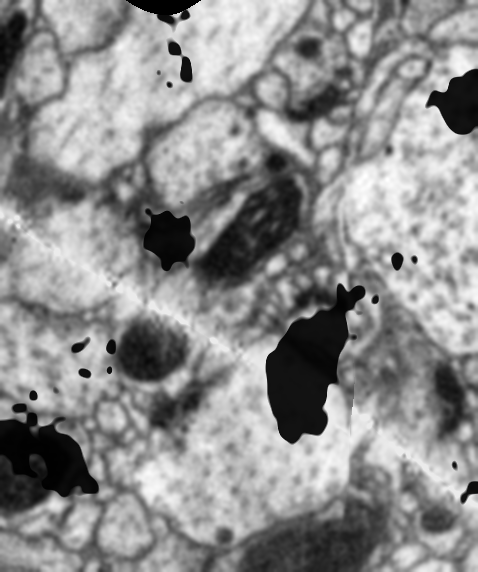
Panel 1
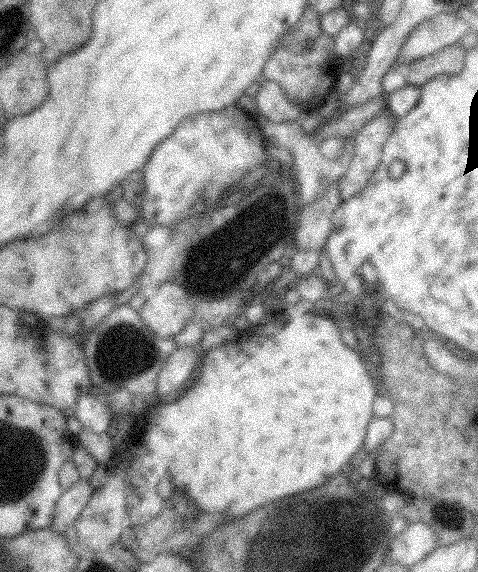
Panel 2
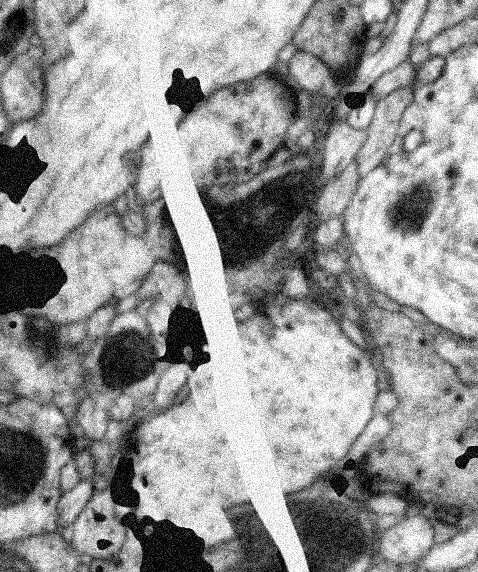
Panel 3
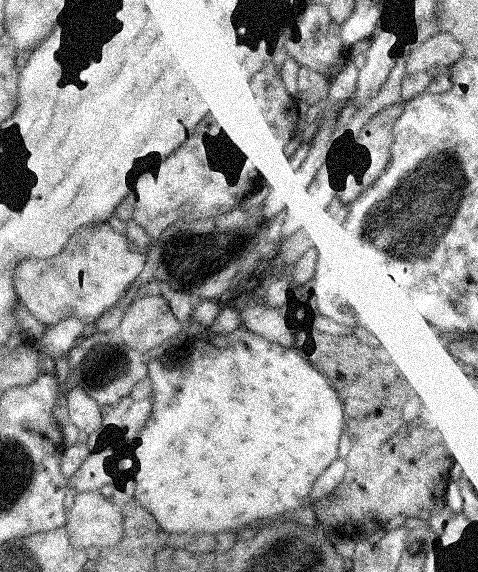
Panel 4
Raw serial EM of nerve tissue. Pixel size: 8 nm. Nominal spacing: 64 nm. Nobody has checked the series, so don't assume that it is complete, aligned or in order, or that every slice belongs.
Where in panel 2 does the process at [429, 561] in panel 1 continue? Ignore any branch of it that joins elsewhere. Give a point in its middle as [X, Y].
[462, 559]

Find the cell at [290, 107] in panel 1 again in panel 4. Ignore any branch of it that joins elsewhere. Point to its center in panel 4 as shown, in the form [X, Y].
[318, 44]

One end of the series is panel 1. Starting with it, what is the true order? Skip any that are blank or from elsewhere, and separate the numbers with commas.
1, 2, 3, 4

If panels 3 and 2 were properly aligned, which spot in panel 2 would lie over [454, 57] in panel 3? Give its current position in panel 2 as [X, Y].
[430, 87]

